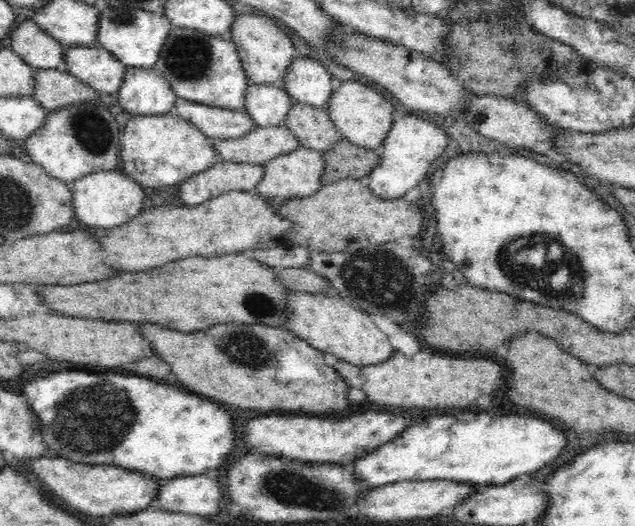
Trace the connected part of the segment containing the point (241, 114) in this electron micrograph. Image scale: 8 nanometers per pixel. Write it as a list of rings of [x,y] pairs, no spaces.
[[[177,98],[174,113],[188,120],[212,141],[239,138],[257,127],[245,110],[196,104],[182,98]]]

